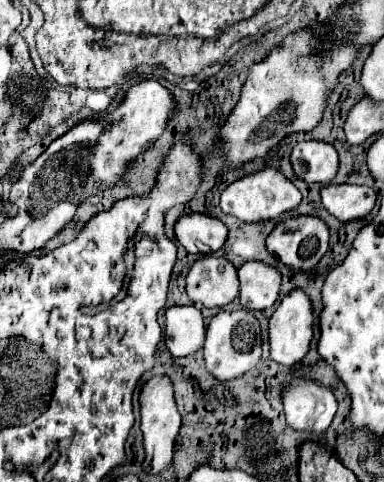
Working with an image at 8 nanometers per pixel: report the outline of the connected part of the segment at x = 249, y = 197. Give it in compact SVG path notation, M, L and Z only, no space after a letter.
M265 168L261 172L245 176L237 182L229 184L225 188L225 192L221 194L221 210L247 224L281 220L281 216L295 210L299 206L299 202L301 202L301 192L293 186L293 182L289 182L281 172L277 172L273 168Z

